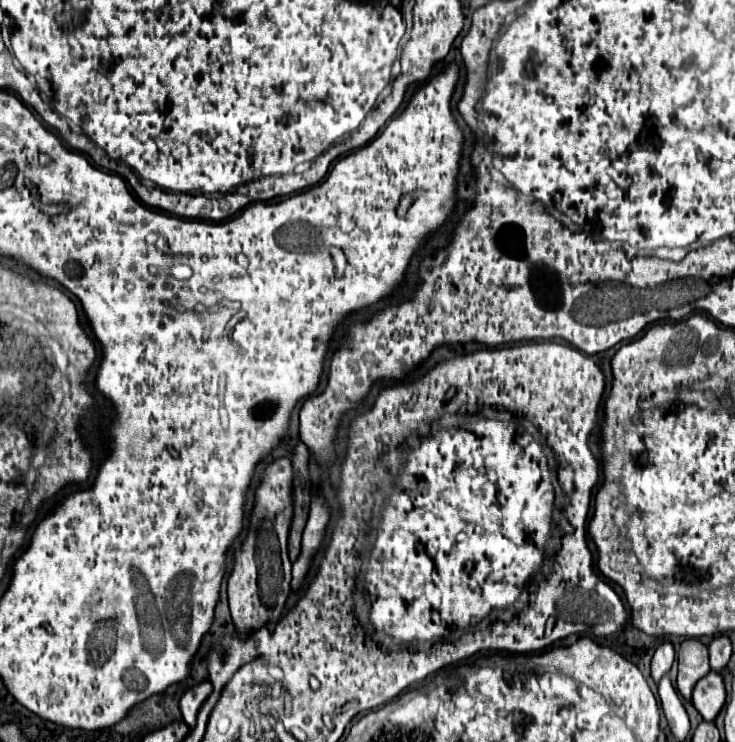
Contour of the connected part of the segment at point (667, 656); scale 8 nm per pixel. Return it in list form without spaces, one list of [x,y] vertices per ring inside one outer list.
[[[663,642],[663,644],[655,650],[653,660],[651,660],[651,676],[653,676],[655,682],[659,682],[661,676],[671,670],[673,658],[675,658],[675,650],[673,650],[671,642]]]

